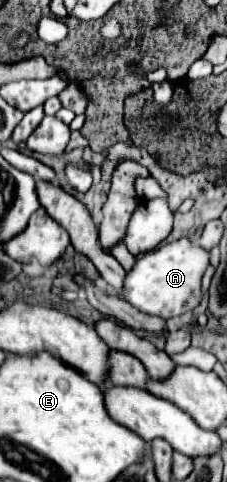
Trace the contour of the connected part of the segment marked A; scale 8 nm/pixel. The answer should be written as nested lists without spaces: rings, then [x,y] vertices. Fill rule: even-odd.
[[[181,238],[177,242],[169,242],[157,250],[151,250],[149,254],[137,256],[133,270],[125,274],[123,288],[121,290],[109,288],[109,294],[129,302],[133,308],[145,314],[169,320],[187,310],[193,310],[201,302],[201,276],[207,264],[209,252],[199,246],[193,246],[187,238]]]

